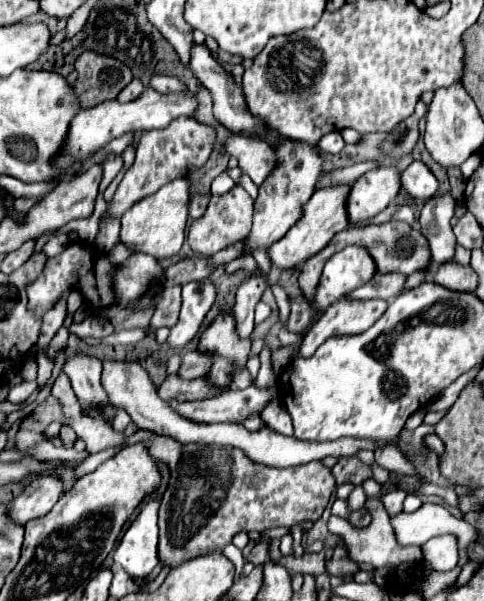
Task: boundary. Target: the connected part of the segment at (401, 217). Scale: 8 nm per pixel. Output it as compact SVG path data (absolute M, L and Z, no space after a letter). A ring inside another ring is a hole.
M403 205L392 217L393 221L405 221L410 225L416 224L411 205Z

